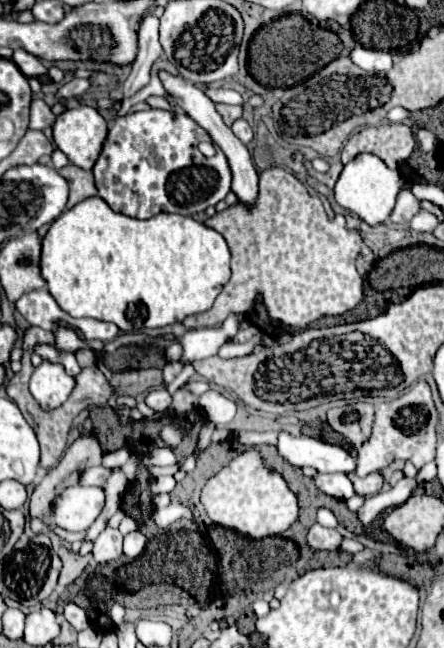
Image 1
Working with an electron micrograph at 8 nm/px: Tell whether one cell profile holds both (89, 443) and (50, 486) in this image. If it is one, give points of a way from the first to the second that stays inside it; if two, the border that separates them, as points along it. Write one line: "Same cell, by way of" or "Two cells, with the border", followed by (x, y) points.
Same cell, by way of (68, 464)

